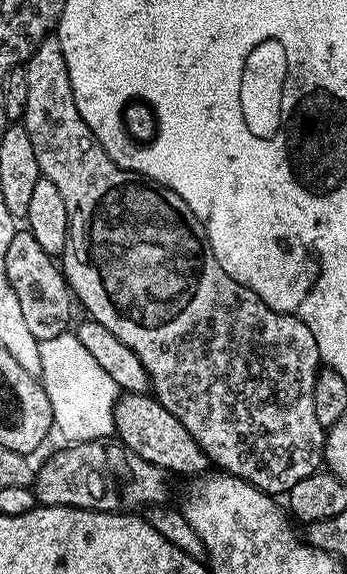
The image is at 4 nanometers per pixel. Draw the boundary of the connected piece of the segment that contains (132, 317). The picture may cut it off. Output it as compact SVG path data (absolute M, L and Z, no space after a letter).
M45 40L40 43L24 70L28 91L26 92L26 108L22 123L29 133L30 143L34 144L34 156L38 156L38 164L43 177L54 182L66 202L69 214L68 243L62 255L64 279L75 301L88 309L87 317L93 322L102 324L102 328L110 328L126 348L130 348L142 360L148 369L148 379L154 397L161 402L189 430L190 436L204 450L209 463L216 462L221 471L232 474L236 478L246 480L252 486L264 490L273 496L284 496L298 480L306 480L306 476L317 473L322 466L322 449L326 437L325 427L318 424L318 416L314 416L314 380L317 370L321 369L318 344L314 344L314 336L306 324L295 314L280 314L270 308L250 288L235 282L218 264L214 252L208 247L208 238L204 234L204 226L190 212L186 200L174 193L170 187L133 170L124 170L114 160L110 160L107 151L98 144L96 137L90 132L86 120L78 112L74 104L74 92L70 84L70 72L66 68L66 60L62 56L62 44L58 40Z

